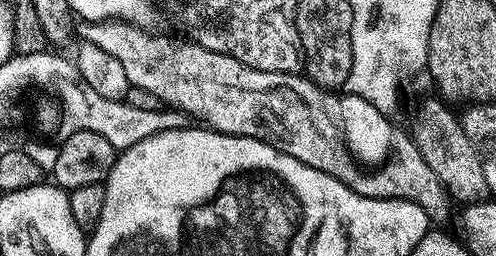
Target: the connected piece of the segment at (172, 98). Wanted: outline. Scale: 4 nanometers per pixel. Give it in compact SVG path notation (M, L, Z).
M124 20L89 22L84 27L82 32L80 29L80 39L111 54L123 66L130 85L139 90L151 90L162 105L180 110L192 119L194 116L197 119L194 121L214 132L261 140L283 154L291 154L291 158L299 158L299 162L311 166L311 170L331 174L331 178L343 182L343 186L355 190L355 194L380 200L415 202L434 225L445 226L448 222L451 197L439 182L435 170L423 162L423 154L419 154L419 146L409 132L397 136L397 148L393 148L393 160L389 160L385 172L377 172L377 176L361 176L361 172L349 164L345 144L339 142L333 152L333 148L317 136L309 112L305 112L297 100L285 100L285 96L293 96L293 92L285 88L281 72L260 72L227 54L202 48L196 42L179 44L169 36L152 36L144 32L144 27L127 24Z

